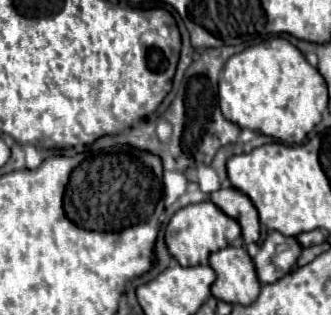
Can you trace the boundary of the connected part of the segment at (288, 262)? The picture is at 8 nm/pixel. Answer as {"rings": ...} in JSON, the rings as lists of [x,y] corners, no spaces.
{"rings":[[[275,231],[259,245],[259,253],[253,259],[259,281],[263,285],[277,283],[295,267],[299,255],[301,255],[301,247],[297,239],[285,237]]]}

